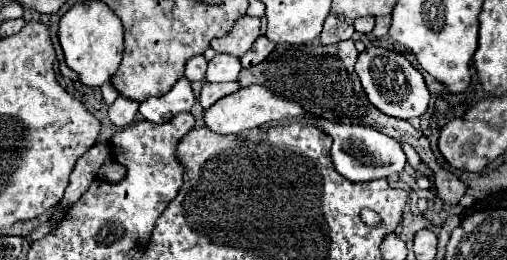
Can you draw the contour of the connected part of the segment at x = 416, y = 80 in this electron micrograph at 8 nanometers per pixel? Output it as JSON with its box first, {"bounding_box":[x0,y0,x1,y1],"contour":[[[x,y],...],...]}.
{"bounding_box":[354,46,430,120],"contour":[[[368,46],[364,52],[358,54],[358,62],[354,68],[370,104],[376,106],[380,112],[394,118],[408,120],[414,116],[422,116],[428,110],[430,92],[424,84],[424,78],[402,54],[396,54],[386,48]]]}

